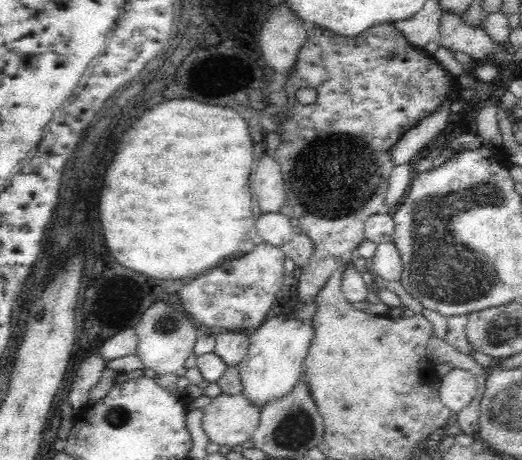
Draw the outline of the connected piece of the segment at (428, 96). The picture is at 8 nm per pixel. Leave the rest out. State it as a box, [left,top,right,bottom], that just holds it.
[275,23,454,304]

